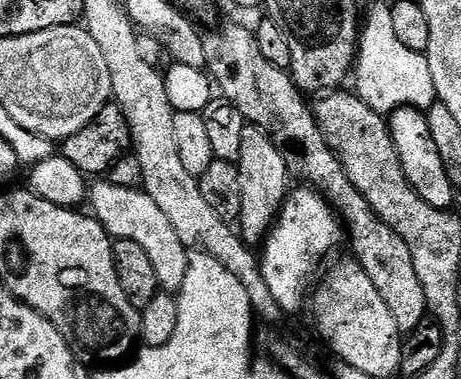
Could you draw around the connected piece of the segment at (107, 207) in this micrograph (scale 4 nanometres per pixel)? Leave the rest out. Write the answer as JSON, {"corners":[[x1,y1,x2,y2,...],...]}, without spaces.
{"corners":[[102,182,88,189,87,204,92,215,103,225,110,237,118,240,130,240,139,242,151,258,151,266,155,266,158,285,170,294,180,293,183,280,187,278,187,266,189,265,190,249,179,238,175,226,163,215,163,210,151,202,151,198,143,190,136,188,124,188,108,182]]}

